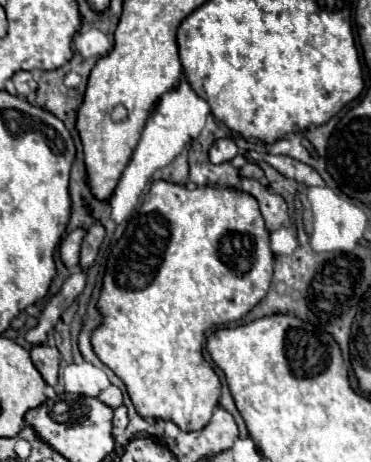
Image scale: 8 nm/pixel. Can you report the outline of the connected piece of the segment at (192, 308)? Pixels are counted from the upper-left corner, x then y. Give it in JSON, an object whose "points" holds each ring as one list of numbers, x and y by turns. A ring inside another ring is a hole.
{"points":[[154,181,152,183,140,211,128,221,128,227,126,227,122,239,112,249,110,265,108,265,108,271,104,275,104,287,102,287,100,301,98,301,98,309,104,315,104,323,92,333,94,353,100,357,100,361,104,365,108,365,126,383,128,395,134,401,134,405,142,417,146,417,146,419,172,419,180,429,186,429,186,431,202,429,210,421,212,411,218,405,222,385,220,385,218,375,210,367,210,363,204,359,204,353,202,353,204,331,212,325,226,325,230,321,242,319,268,293,270,281,272,281,272,269,274,269,274,253,270,249,270,233,264,225,260,211,258,211,258,203,250,193,244,193,244,191,238,191,232,187,206,185,206,187,188,189,186,185,178,185,178,183,170,183,170,181]]}

